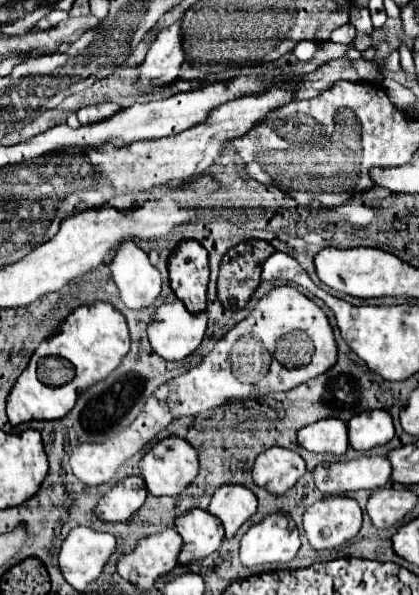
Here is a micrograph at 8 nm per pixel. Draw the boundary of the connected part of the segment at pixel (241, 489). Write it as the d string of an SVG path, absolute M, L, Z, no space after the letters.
M224 484L214 492L208 512L220 518L226 538L232 538L238 528L256 512L256 504L256 496L250 488L240 484Z

